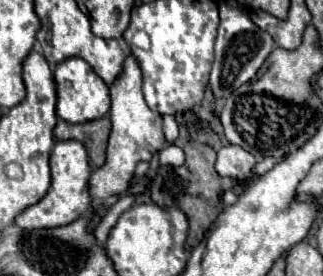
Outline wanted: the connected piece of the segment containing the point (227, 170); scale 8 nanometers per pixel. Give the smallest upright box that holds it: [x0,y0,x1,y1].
[215,145,257,183]

